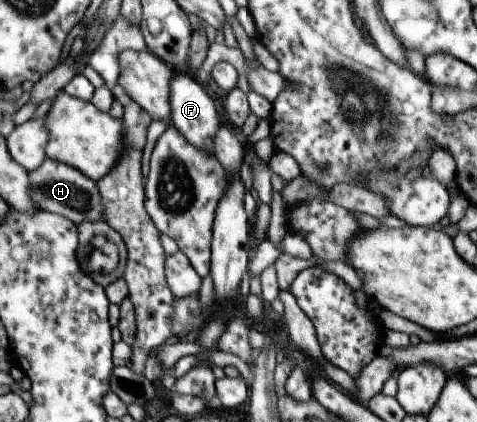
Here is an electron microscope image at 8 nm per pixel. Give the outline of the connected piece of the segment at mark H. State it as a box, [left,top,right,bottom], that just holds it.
[27,158,102,225]

